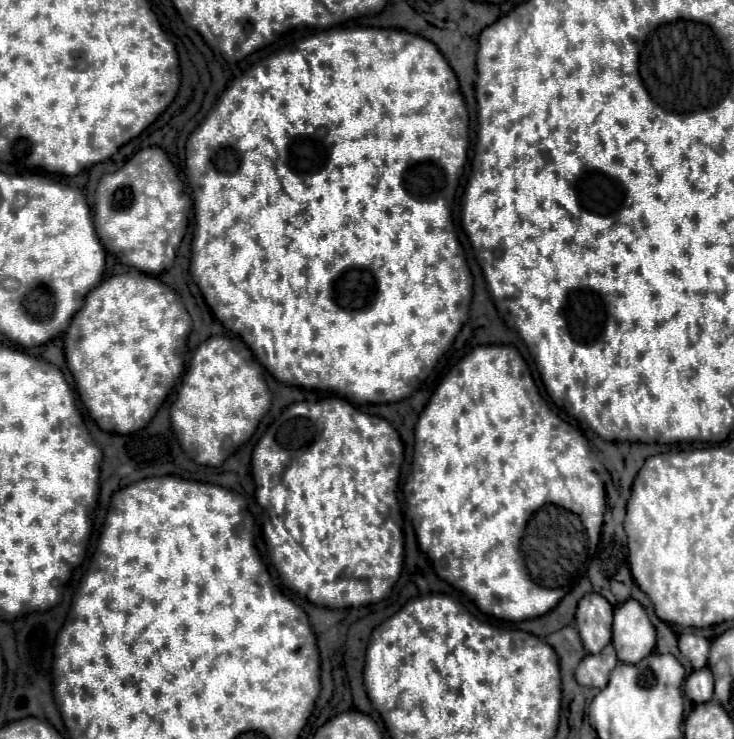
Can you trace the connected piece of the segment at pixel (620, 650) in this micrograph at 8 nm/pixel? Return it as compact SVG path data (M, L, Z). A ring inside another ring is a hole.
M627 600L615 610L613 646L625 664L637 664L655 648L655 628L637 600Z

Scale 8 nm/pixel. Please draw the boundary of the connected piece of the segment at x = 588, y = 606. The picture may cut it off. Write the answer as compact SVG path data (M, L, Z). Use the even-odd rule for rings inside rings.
M591 592L579 600L575 624L587 654L601 652L611 642L611 616L613 606L601 594Z

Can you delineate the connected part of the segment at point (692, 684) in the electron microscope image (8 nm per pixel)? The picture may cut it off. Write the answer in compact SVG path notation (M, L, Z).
M701 668L701 670L695 670L687 676L685 680L685 696L689 700L693 700L695 704L701 704L701 702L707 702L713 698L713 676L711 676L711 670L709 668Z

